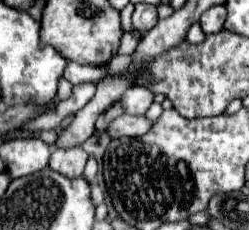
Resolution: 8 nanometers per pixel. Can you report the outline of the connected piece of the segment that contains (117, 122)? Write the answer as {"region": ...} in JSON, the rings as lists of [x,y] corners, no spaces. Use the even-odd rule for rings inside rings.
{"region":[[[122,115],[118,119],[114,119],[108,127],[108,135],[110,137],[138,137],[144,135],[146,131],[150,131],[152,121],[144,115]]]}

